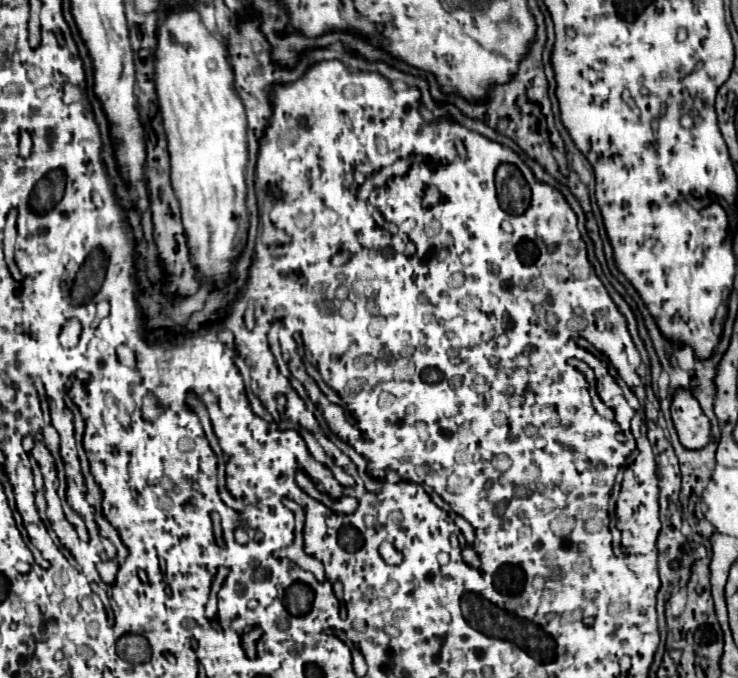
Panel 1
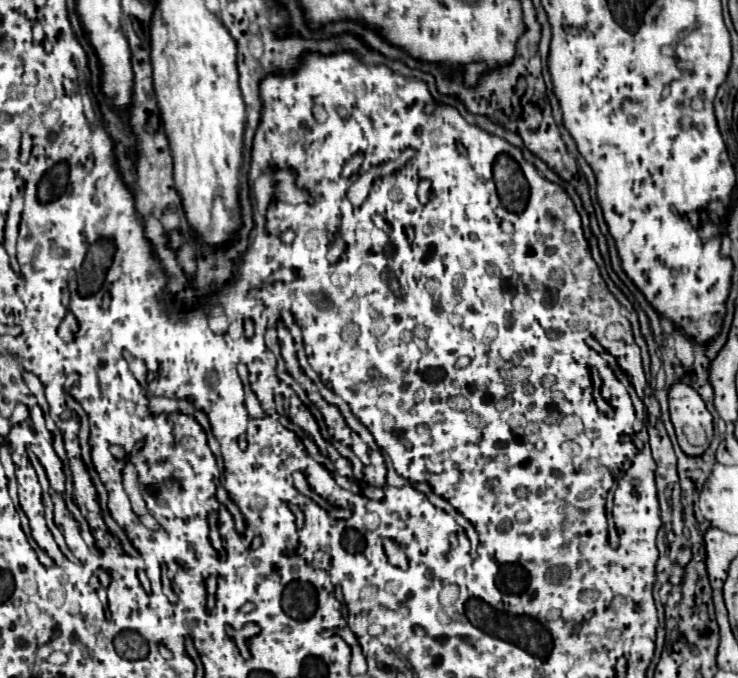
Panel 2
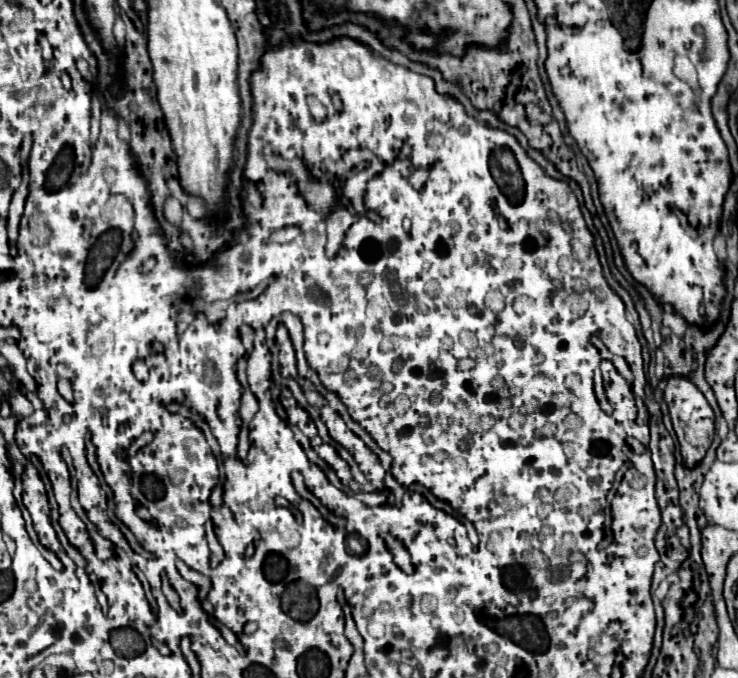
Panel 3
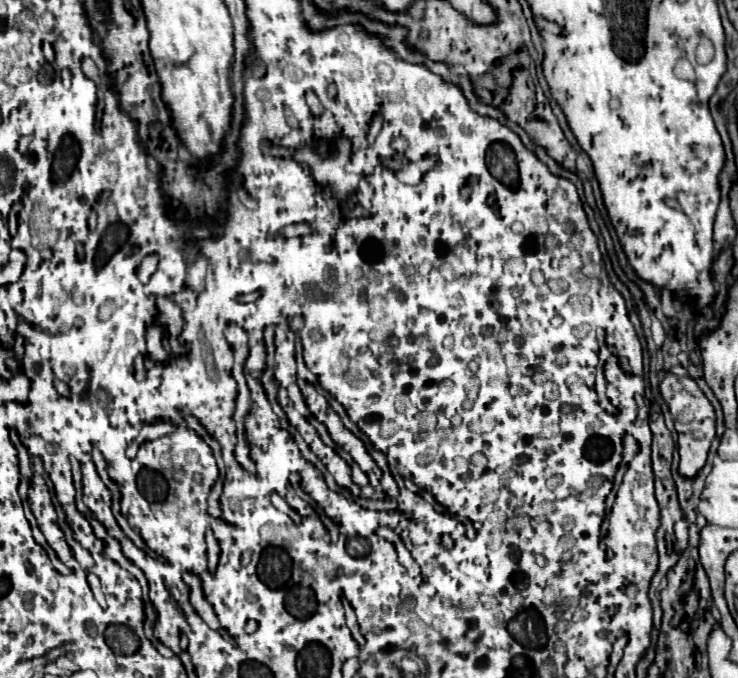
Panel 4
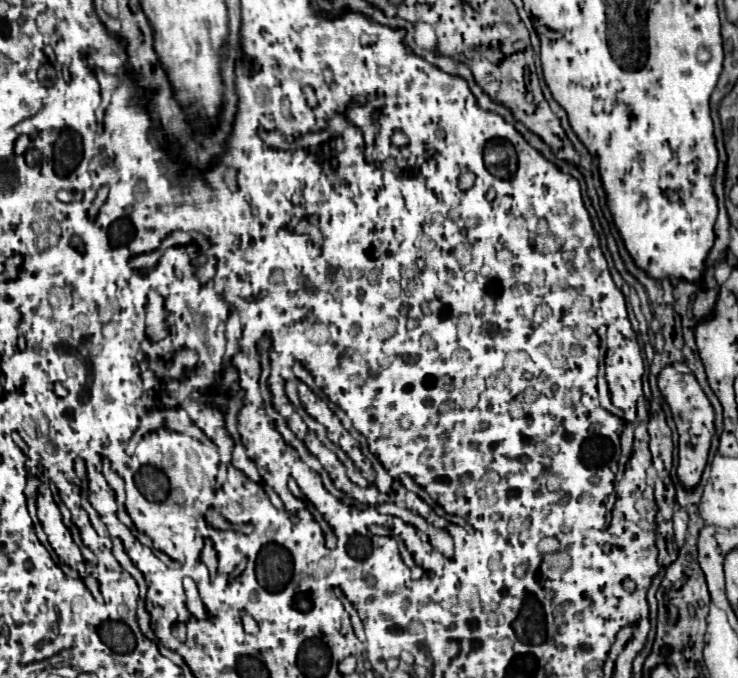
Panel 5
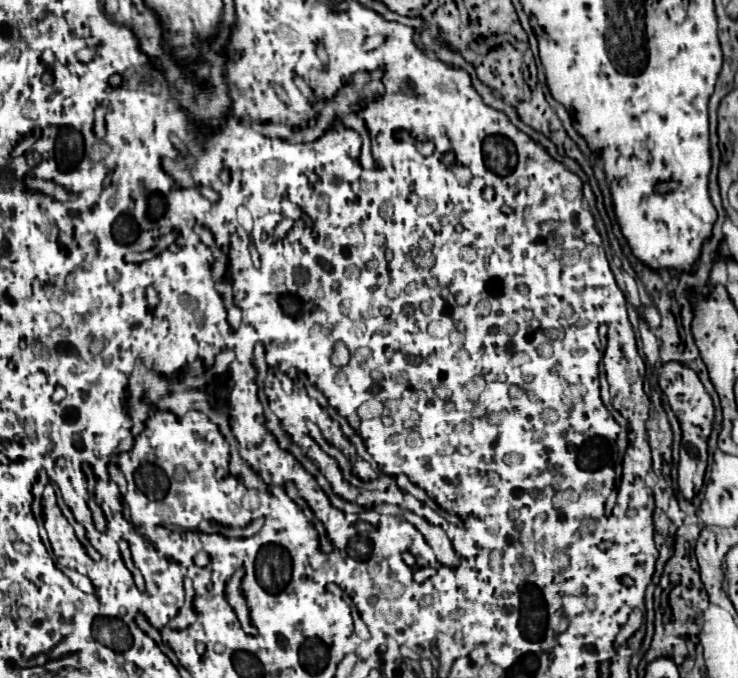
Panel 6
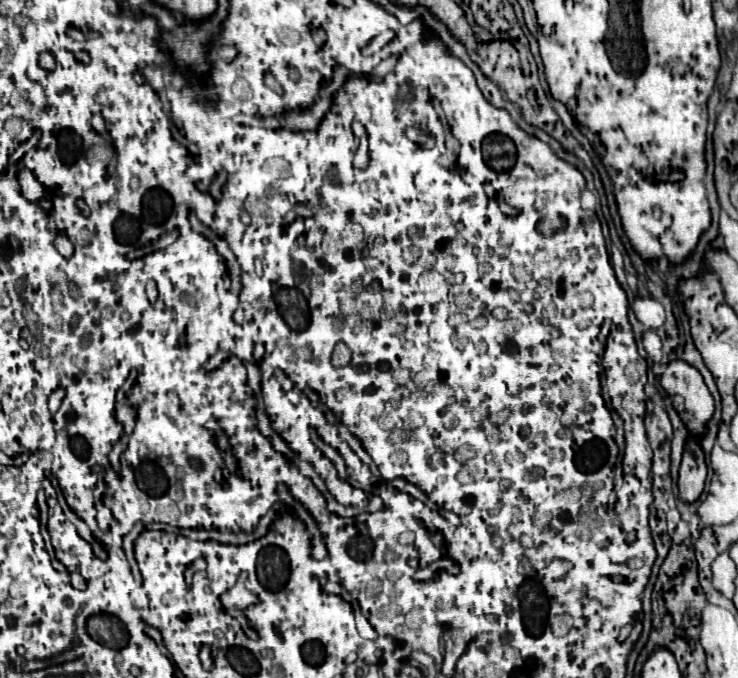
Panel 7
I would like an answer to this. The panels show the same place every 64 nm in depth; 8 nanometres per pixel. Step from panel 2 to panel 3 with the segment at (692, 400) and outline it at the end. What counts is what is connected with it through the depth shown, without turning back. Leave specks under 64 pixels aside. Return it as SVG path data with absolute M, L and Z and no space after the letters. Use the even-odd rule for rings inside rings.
M674 376L674 378L670 378L666 382L664 400L670 406L670 418L672 418L672 424L674 424L674 432L677 436L682 458L688 466L694 466L694 464L698 464L704 458L706 450L712 444L712 436L714 436L714 412L708 406L704 394L690 380L686 380L682 376Z

